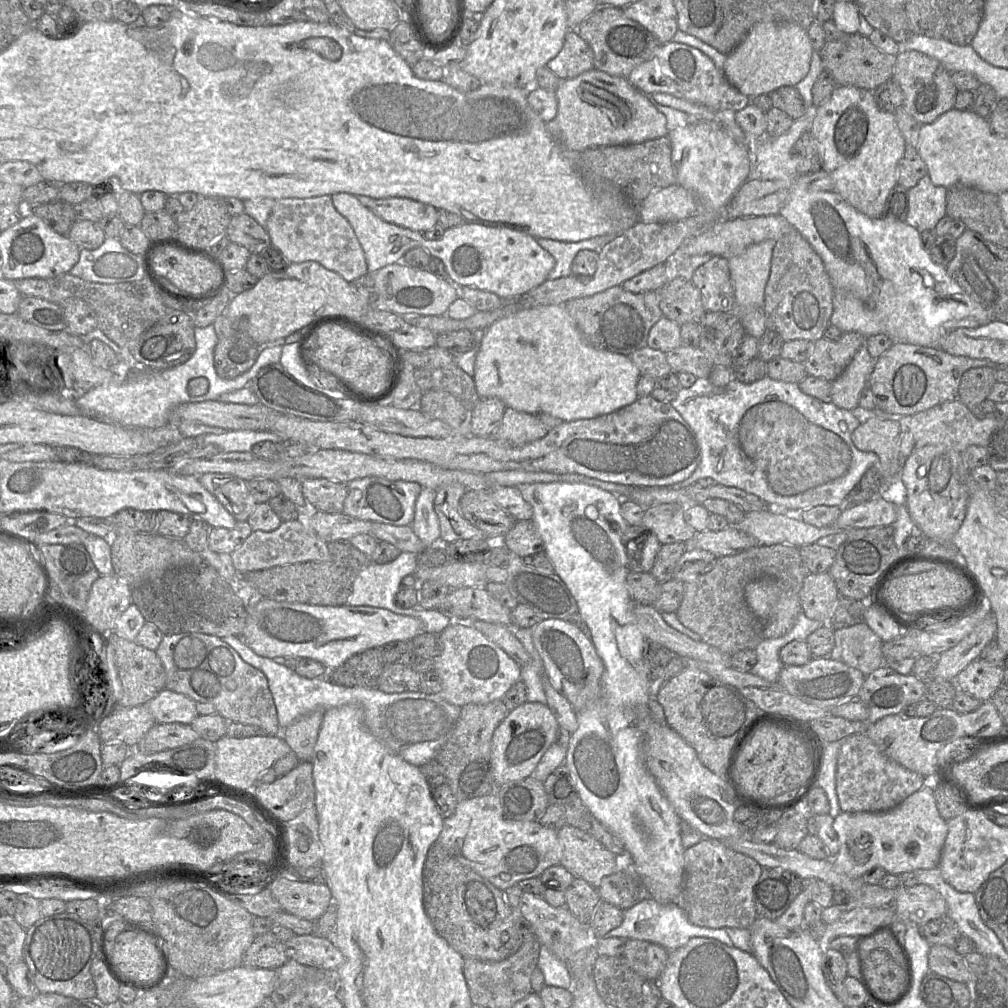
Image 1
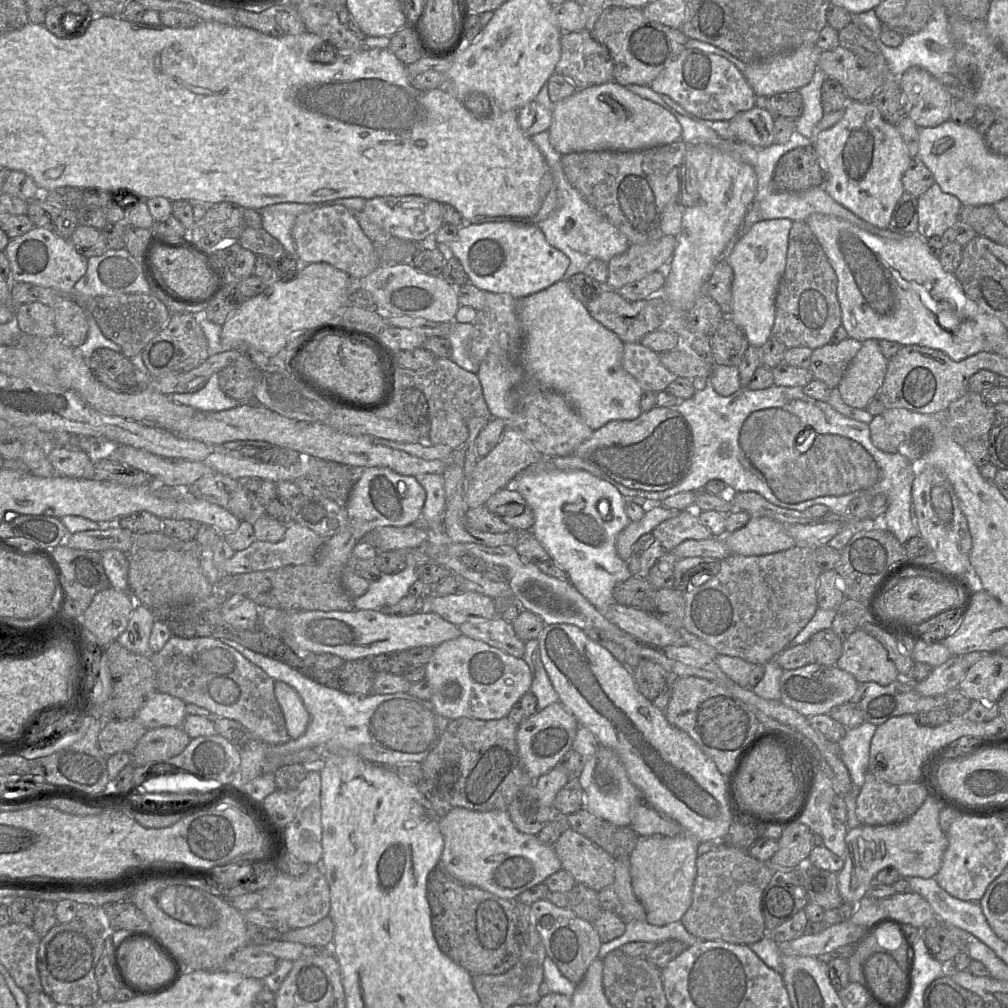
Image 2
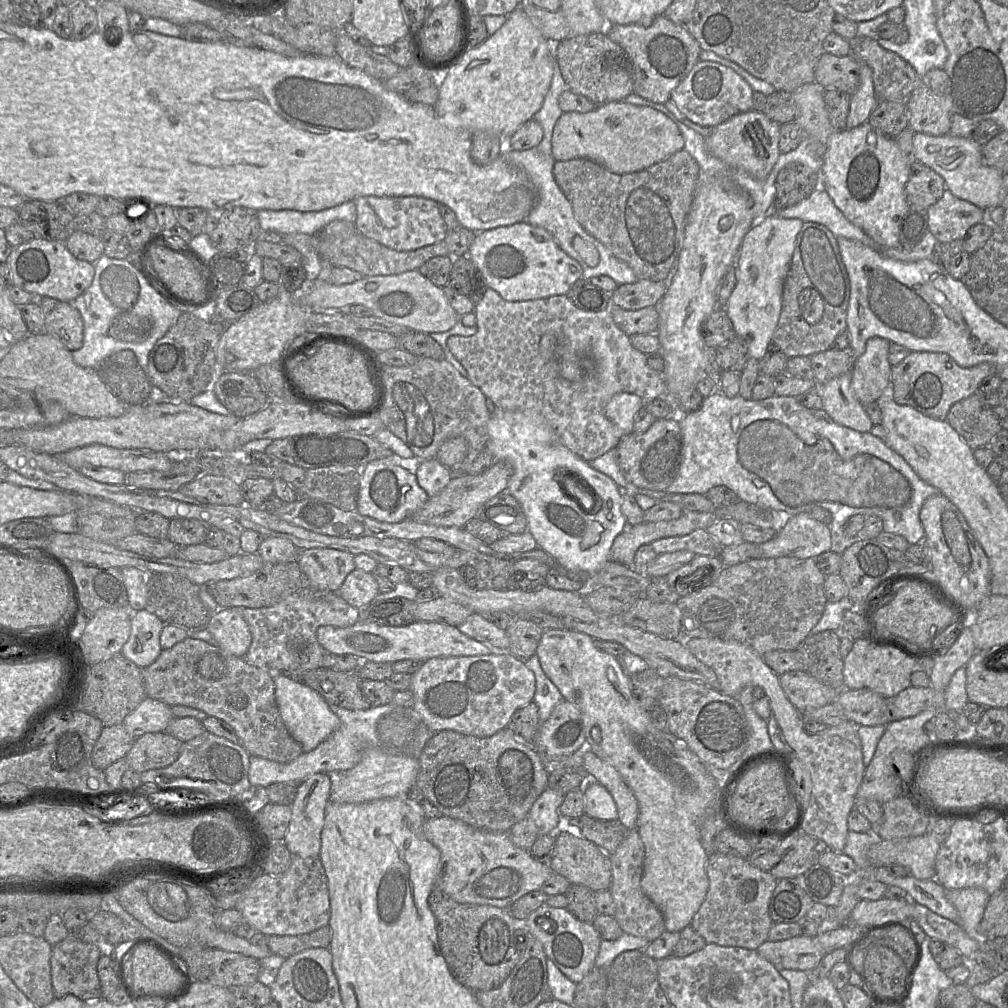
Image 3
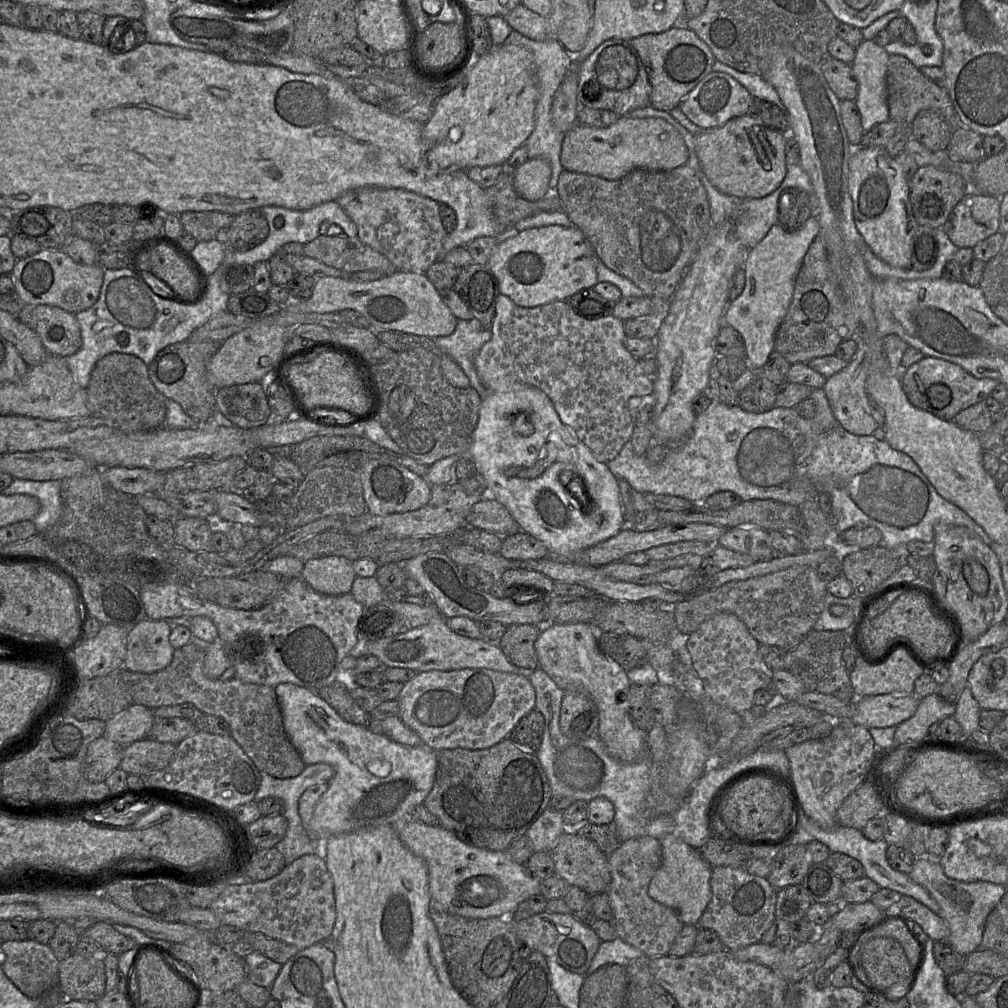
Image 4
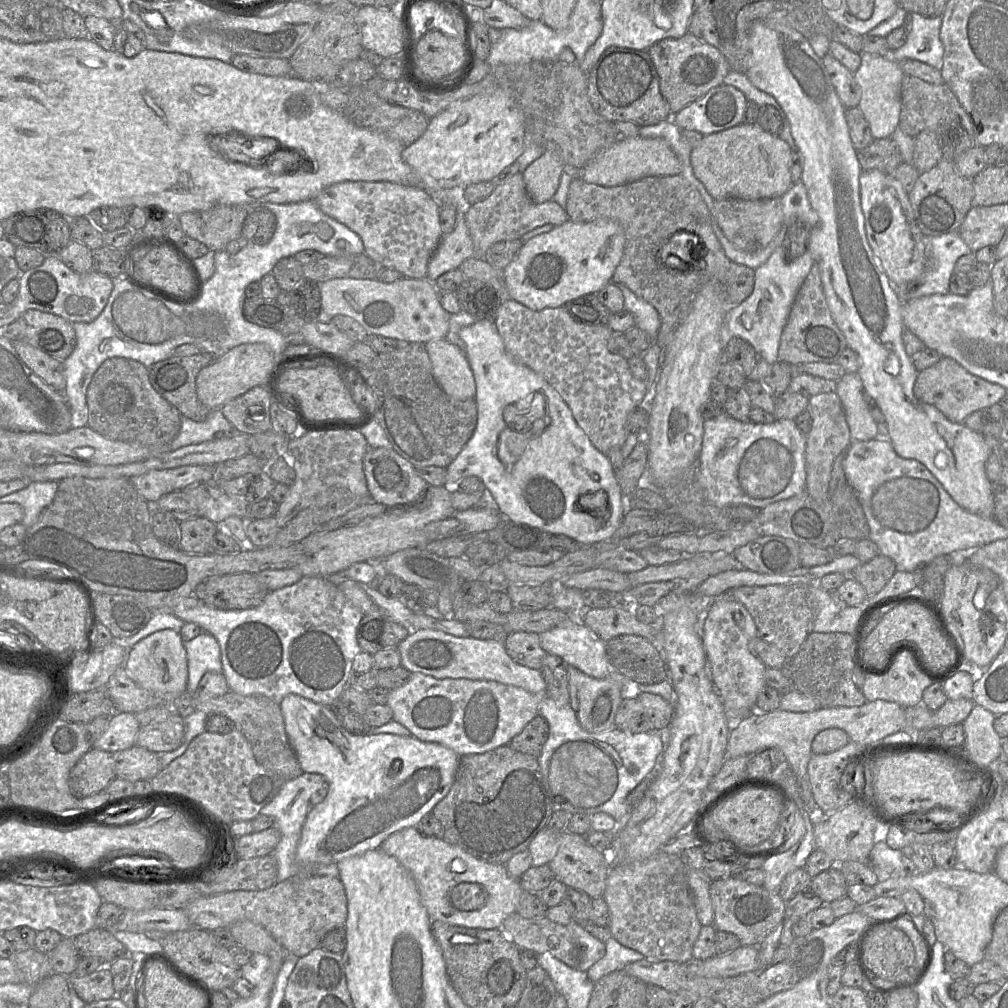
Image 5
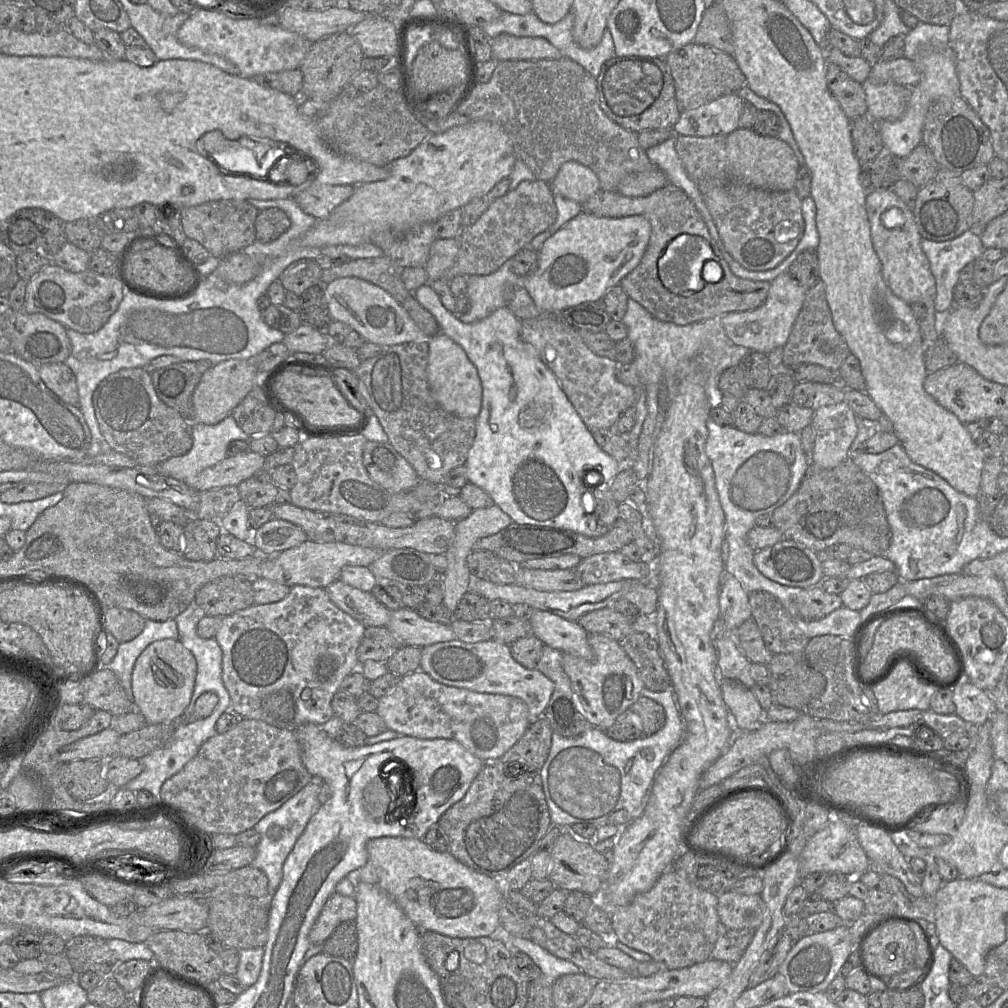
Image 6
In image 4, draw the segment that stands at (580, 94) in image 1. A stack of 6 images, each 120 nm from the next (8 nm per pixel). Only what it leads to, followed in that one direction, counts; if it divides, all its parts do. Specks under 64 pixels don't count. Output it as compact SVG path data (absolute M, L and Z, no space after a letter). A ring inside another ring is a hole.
M620 116L617 122L605 128L575 124L564 135L560 155L564 169L607 180L619 179L635 169L672 170L685 165L687 160L688 149L680 133L657 117Z

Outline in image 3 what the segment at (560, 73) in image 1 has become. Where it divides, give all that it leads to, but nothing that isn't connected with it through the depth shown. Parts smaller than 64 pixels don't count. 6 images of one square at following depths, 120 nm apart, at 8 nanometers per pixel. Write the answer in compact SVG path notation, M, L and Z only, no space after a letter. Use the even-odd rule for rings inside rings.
M605 33L570 36L554 44L554 56L568 89L587 97L596 105L625 100L634 92L632 64L625 51Z

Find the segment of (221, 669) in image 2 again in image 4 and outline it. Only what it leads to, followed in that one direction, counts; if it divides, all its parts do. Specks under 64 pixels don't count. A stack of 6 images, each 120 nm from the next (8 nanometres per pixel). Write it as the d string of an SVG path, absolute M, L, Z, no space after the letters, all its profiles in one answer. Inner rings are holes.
M191 641L175 649L171 663L163 670L146 674L131 672L122 667L121 679L132 696L134 704L141 704L150 709L185 703L192 704L203 714L223 718L231 729L232 738L241 746L260 772L264 772L278 779L298 776L306 765L284 731L275 689L267 685L246 683L235 677L226 681L211 679L206 676L204 672L204 658L205 650Z

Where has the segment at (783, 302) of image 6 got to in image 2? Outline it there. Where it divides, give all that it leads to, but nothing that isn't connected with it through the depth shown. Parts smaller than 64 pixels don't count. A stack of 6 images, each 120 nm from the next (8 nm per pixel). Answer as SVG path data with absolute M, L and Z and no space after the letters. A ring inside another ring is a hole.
M785 218L760 220L739 237L727 257L734 279L730 317L745 333L751 346L761 348L770 337L775 320L775 301L785 271L788 236L793 221Z

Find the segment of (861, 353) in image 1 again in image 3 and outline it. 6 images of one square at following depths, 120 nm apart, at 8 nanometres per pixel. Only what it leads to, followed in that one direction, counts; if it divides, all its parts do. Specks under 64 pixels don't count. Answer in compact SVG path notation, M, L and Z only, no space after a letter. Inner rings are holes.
M870 338L864 353L853 364L850 371L851 390L863 406L877 401L890 389L892 371L888 361L890 344L883 338Z

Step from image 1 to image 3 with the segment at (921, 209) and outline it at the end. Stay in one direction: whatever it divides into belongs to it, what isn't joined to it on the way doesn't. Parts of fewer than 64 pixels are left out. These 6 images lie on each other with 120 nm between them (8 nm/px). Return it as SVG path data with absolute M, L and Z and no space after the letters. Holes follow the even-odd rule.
M946 189L941 199L926 211L928 228L940 243L963 240L972 226L988 222L987 212Z

